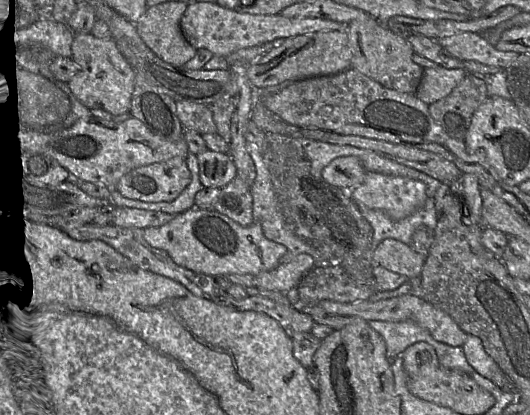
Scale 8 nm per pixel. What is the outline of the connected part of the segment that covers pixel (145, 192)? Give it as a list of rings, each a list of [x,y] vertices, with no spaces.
[[[174,157],[165,162],[144,165],[129,171],[114,188],[130,199],[170,202],[185,190],[191,179],[186,159]]]

